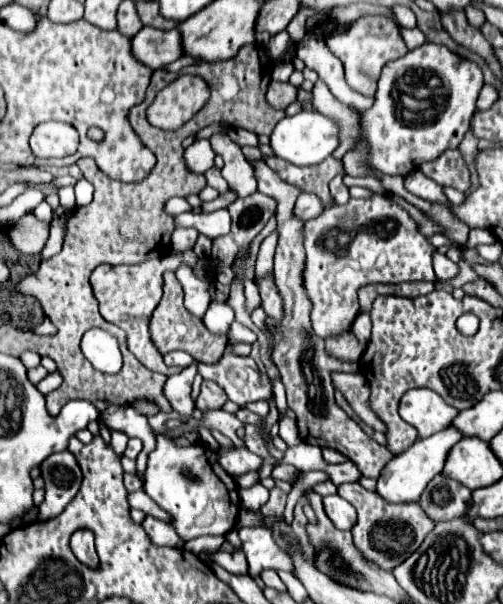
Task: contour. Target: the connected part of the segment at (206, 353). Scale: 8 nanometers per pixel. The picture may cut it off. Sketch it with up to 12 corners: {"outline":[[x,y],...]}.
{"outline":[[174,272],[151,316],[152,341],[162,354],[183,350],[214,364],[226,336],[212,334],[184,308]]}

